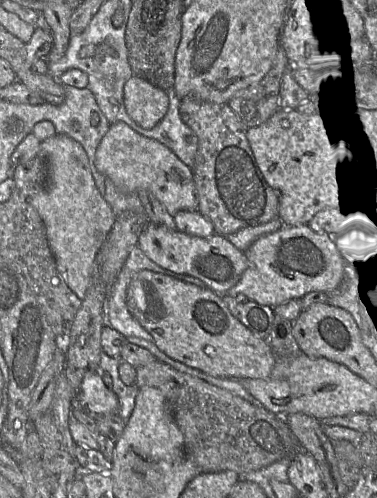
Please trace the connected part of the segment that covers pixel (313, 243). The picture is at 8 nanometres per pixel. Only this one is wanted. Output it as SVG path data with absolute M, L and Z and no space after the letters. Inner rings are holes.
M309 225L282 226L258 238L244 251L247 268L226 294L244 295L260 305L276 307L310 292L329 292L346 280L346 260L335 237L314 232Z

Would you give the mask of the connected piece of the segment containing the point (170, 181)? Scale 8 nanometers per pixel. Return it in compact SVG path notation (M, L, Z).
M117 122L110 126L109 131L97 148L95 165L97 170L106 178L109 178L115 187L123 193L137 193L141 189L152 192L172 217L179 211L196 211L198 209L192 169L183 163L168 147L157 140L137 133L124 122Z

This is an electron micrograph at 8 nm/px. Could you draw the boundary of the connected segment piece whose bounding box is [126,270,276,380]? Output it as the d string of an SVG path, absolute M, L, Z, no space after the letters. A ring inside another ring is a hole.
M150 270L138 272L127 289L130 313L168 357L207 375L228 379L265 379L276 356L271 346L254 336L225 305L223 295Z

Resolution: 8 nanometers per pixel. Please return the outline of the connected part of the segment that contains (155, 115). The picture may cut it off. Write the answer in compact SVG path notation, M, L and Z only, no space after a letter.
M136 75L124 84L123 101L127 114L144 129L154 128L165 116L169 105L166 91Z

